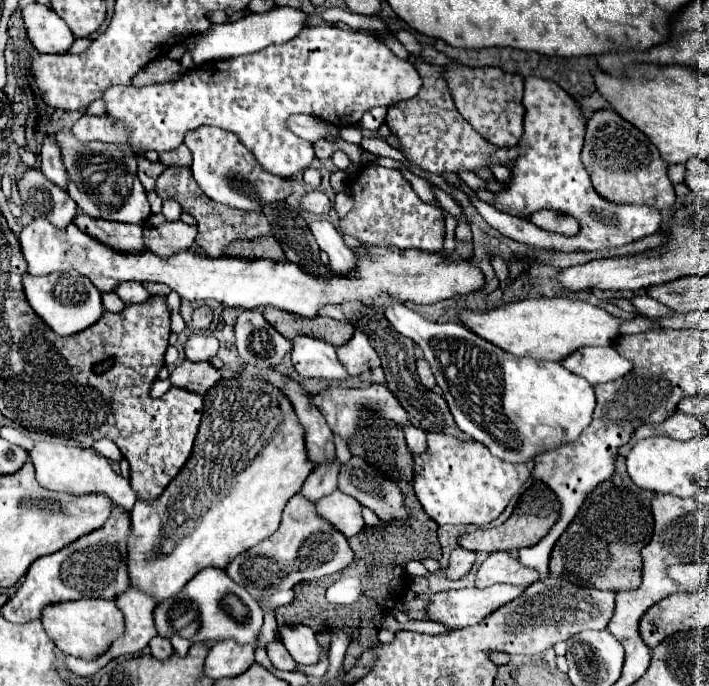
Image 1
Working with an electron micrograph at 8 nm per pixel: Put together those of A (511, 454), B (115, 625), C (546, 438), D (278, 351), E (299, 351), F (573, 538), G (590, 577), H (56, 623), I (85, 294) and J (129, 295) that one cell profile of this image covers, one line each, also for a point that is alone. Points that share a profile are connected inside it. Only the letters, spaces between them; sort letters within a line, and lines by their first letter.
A C
B H
D
E
F G
I
J

